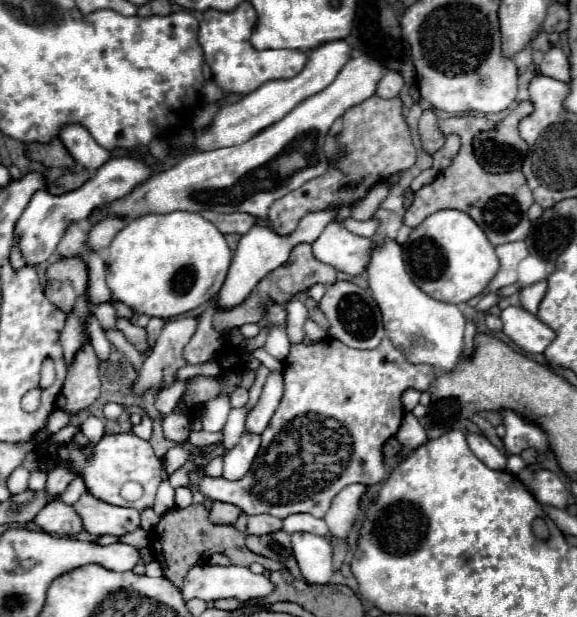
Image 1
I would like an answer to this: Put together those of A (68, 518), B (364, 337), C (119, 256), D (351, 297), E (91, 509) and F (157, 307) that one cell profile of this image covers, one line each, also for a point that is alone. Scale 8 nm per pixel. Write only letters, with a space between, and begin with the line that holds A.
A
B D
C F
E

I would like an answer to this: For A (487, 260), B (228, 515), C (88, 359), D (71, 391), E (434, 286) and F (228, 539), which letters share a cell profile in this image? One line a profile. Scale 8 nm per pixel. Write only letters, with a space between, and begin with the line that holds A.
A E
B
C D
F

